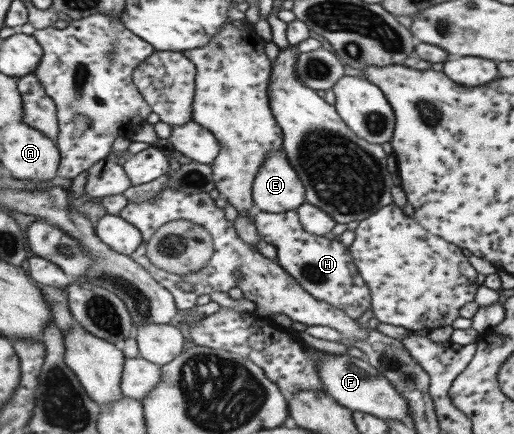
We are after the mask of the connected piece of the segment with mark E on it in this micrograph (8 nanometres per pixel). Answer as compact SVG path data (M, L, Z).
M281 147L265 155L255 174L251 195L254 211L266 213L297 210L305 201L304 187Z

